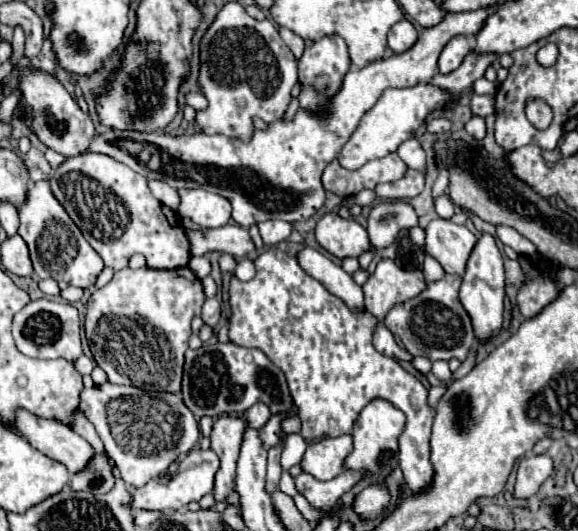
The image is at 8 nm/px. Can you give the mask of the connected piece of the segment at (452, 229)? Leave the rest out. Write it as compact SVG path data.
M435 218L425 228L425 252L435 258L447 274L463 274L477 238L451 220Z

